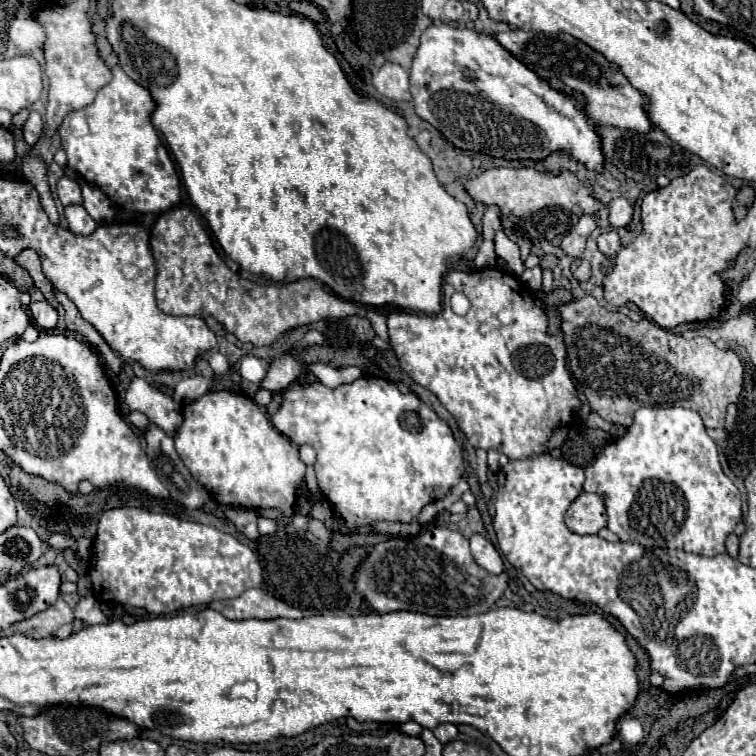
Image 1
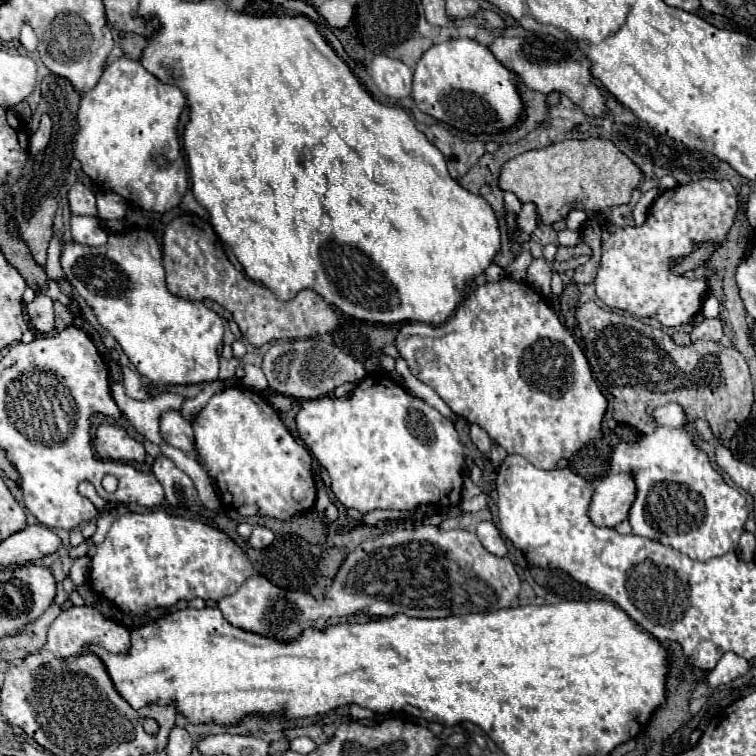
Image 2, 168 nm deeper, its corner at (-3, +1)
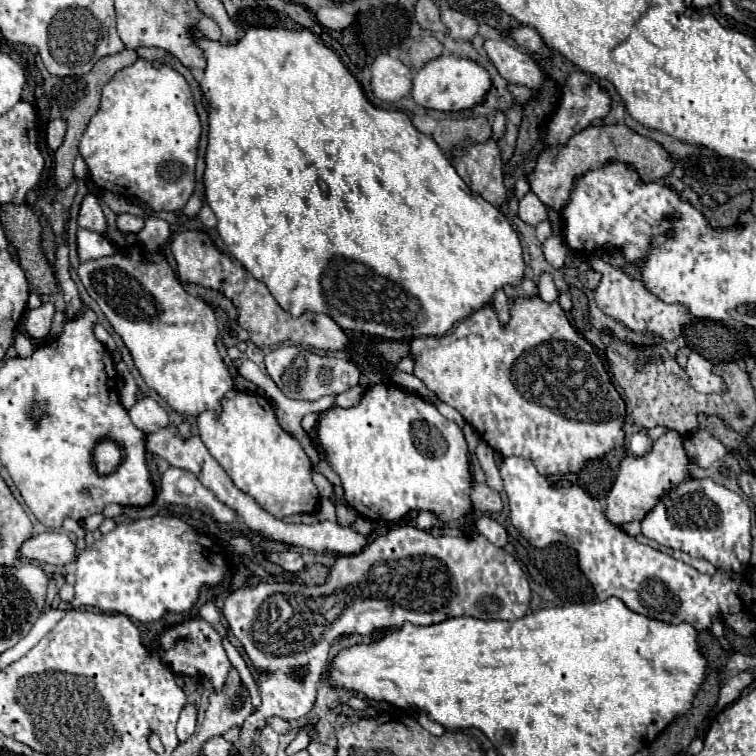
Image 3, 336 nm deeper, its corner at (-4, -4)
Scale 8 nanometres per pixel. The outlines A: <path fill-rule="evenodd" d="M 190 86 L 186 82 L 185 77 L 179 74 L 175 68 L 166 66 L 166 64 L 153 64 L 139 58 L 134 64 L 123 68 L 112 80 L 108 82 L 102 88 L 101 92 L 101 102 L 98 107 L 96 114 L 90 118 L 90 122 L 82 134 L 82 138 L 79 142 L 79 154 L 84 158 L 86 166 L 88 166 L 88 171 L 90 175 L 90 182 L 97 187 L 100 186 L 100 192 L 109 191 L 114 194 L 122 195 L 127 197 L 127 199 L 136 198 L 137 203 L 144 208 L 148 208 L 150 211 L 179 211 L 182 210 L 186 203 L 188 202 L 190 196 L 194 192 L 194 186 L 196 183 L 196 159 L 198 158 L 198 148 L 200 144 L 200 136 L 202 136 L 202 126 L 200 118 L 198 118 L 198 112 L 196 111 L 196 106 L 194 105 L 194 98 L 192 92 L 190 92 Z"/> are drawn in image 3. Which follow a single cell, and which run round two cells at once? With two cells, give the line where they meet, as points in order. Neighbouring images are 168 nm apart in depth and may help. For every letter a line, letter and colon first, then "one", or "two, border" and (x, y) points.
A: one

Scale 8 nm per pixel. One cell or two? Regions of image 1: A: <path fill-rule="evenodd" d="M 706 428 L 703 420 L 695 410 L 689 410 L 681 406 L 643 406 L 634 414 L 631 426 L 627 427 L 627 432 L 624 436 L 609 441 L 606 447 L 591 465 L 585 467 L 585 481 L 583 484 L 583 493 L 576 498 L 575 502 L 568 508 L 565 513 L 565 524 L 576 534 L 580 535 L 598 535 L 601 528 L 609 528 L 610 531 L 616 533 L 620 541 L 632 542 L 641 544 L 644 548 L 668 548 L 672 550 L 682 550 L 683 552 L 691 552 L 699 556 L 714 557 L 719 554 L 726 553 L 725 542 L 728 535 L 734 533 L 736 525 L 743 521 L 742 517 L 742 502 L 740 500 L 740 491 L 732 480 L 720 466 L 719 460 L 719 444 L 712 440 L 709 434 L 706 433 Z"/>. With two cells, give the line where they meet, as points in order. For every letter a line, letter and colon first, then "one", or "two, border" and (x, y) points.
A: two, border (583, 492), (601, 493), (604, 496), (607, 526)

